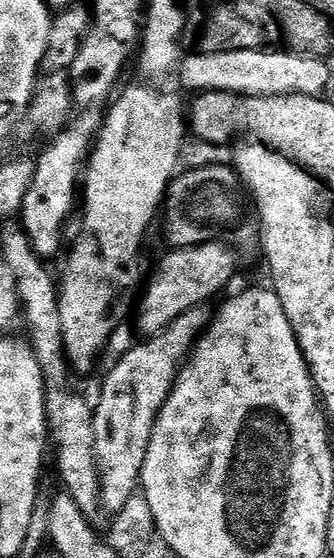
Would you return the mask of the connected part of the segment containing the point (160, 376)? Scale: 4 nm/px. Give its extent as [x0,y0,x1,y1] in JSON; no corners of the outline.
[93,305,211,515]

